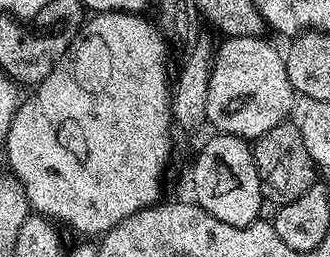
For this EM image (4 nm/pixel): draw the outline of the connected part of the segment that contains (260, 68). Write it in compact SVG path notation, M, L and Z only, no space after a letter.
M227 37L221 42L223 45L217 46L214 53L214 66L210 68L210 82L208 83L208 107L206 108L206 120L219 133L227 133L228 135L236 135L237 137L245 137L247 139L257 139L264 136L268 131L272 131L272 127L283 124L287 120L286 117L290 113L290 108L294 105L296 94L292 83L288 79L288 71L286 70L285 56L274 45L269 45L266 39L262 37Z

